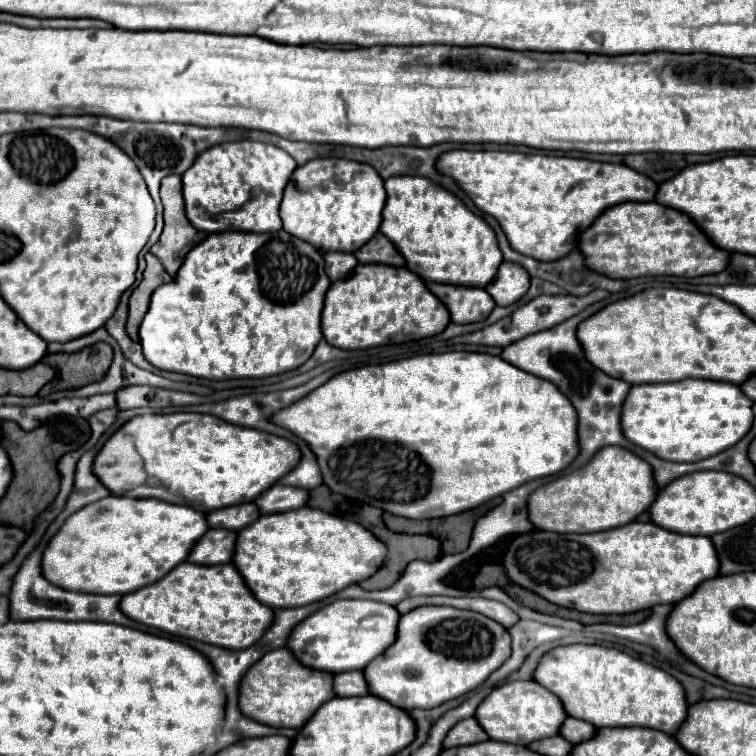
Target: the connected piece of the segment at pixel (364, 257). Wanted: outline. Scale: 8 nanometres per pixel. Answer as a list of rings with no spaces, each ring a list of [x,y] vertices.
[[[376,233],[366,245],[362,245],[362,249],[354,251],[354,257],[358,259],[358,263],[384,263],[394,267],[404,265],[404,257],[394,249],[394,243],[382,233]]]

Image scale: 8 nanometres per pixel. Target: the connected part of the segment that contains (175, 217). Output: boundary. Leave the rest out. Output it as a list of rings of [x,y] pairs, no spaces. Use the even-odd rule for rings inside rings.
[[[170,175],[162,181],[160,197],[164,203],[164,233],[160,241],[150,249],[166,267],[168,275],[176,275],[186,255],[204,241],[206,233],[194,229],[184,213],[184,197],[182,197],[182,177]]]

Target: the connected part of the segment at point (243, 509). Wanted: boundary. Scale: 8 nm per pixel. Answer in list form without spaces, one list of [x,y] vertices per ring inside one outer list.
[[[242,503],[242,505],[232,505],[226,509],[212,511],[206,517],[210,519],[210,527],[240,531],[240,529],[252,525],[260,517],[260,509],[254,503]]]

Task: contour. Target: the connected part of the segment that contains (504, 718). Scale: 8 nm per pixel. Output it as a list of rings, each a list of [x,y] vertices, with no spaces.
[[[512,681],[496,687],[476,709],[478,723],[490,733],[492,739],[500,739],[506,743],[528,745],[532,741],[540,741],[546,737],[554,737],[560,733],[560,727],[568,719],[568,713],[558,701],[558,697],[542,687],[536,681]]]

